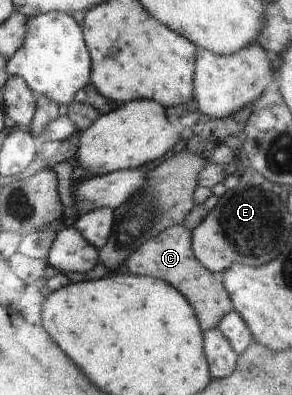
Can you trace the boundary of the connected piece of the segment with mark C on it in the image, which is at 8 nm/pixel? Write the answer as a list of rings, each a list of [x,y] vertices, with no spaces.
[[[184,225],[170,226],[142,243],[123,261],[122,269],[137,276],[157,277],[175,287],[193,307],[203,331],[216,328],[222,317],[233,309],[220,276],[206,269],[196,259],[191,244],[191,231]]]

